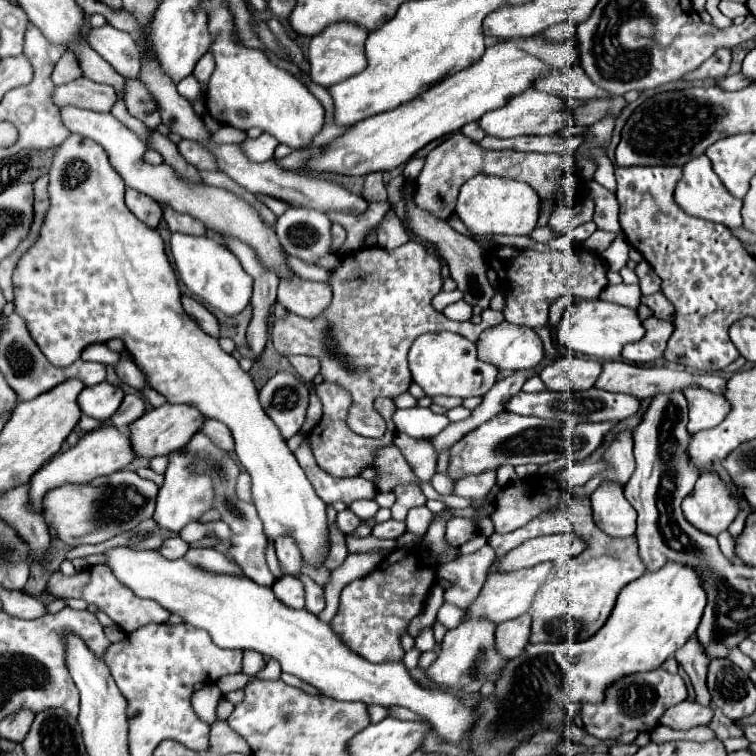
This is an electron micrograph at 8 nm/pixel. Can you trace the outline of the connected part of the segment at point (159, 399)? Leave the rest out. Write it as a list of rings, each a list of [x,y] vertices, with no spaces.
[[[149,383],[141,389],[141,393],[143,393],[143,397],[145,397],[153,407],[161,407],[161,405],[165,403],[165,397],[163,397],[161,393],[157,393],[155,389],[151,389],[151,385],[149,385]]]

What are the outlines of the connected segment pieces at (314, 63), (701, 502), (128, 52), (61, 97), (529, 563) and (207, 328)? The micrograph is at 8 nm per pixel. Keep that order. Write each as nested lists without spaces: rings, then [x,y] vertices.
[[[337,21],[317,33],[311,43],[309,43],[309,63],[311,63],[311,79],[317,85],[331,87],[351,75],[361,73],[367,67],[367,57],[365,57],[365,39],[367,39],[367,29],[347,23],[347,21]]]
[[[705,471],[699,475],[695,489],[685,497],[683,513],[697,529],[719,535],[727,531],[741,511],[741,501],[735,497],[737,493],[743,497],[741,487],[735,483],[727,485],[717,473]]]
[[[111,25],[95,27],[87,33],[87,43],[113,65],[117,73],[123,77],[139,77],[141,71],[141,55],[135,39],[129,33],[117,31]]]
[[[79,77],[67,85],[55,89],[55,103],[57,105],[77,105],[81,109],[109,113],[111,107],[117,103],[117,93],[109,85],[95,83],[87,77]]]
[[[555,533],[525,541],[517,549],[509,551],[499,565],[499,571],[515,571],[521,567],[533,567],[543,561],[563,563],[583,553],[587,543],[575,533]]]
[[[185,295],[181,301],[183,301],[183,307],[185,307],[187,315],[189,315],[207,335],[219,337],[219,321],[217,321],[217,317],[215,317],[207,307],[203,307],[199,301],[195,301],[195,299],[187,297],[187,295]]]

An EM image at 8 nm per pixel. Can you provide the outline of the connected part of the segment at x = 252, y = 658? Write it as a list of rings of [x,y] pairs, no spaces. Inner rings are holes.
[[[247,651],[243,657],[243,675],[257,675],[261,669],[265,669],[265,659],[253,651]]]

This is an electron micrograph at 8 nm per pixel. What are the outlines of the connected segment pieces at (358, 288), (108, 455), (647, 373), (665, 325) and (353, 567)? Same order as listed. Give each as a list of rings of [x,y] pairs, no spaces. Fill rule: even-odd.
[[[407,243],[401,245],[393,251],[381,249],[381,247],[363,247],[359,251],[347,253],[339,257],[339,263],[331,269],[329,275],[329,285],[333,289],[333,301],[331,305],[315,319],[299,317],[291,311],[287,311],[285,317],[273,321],[271,337],[273,345],[279,355],[289,355],[289,353],[299,353],[299,355],[311,355],[321,361],[321,375],[325,381],[335,381],[339,387],[349,391],[353,397],[351,405],[351,417],[349,425],[355,433],[369,437],[369,417],[373,417],[373,401],[377,397],[389,397],[395,399],[397,395],[405,393],[411,385],[411,371],[407,365],[407,353],[413,341],[423,335],[423,333],[433,333],[433,331],[451,331],[457,335],[463,335],[471,341],[477,341],[481,331],[487,327],[495,327],[497,323],[503,321],[503,313],[487,309],[483,311],[481,323],[471,323],[471,321],[451,321],[443,313],[435,311],[431,307],[431,299],[435,293],[441,291],[443,279],[441,279],[441,261],[439,257],[423,247],[421,243]]]
[[[103,425],[95,431],[85,433],[75,447],[67,449],[65,453],[55,455],[47,465],[43,465],[33,477],[31,477],[31,507],[39,511],[39,501],[43,499],[43,493],[47,489],[53,489],[55,485],[65,485],[65,483],[87,483],[93,481],[99,475],[109,475],[115,471],[125,469],[131,461],[135,461],[137,455],[131,447],[129,431],[119,431],[111,425]]]
[[[603,361],[603,369],[599,379],[595,381],[595,389],[603,389],[603,391],[611,391],[611,393],[627,393],[627,395],[635,395],[639,399],[649,399],[655,393],[671,393],[671,391],[681,391],[683,385],[687,385],[687,381],[699,381],[699,385],[703,385],[705,389],[711,389],[713,393],[723,393],[725,391],[725,379],[713,373],[689,373],[685,369],[679,371],[671,371],[671,369],[655,369],[655,367],[635,367],[623,361]]]
[[[649,317],[643,321],[645,335],[635,343],[627,343],[621,351],[621,357],[631,363],[649,363],[657,357],[663,357],[665,345],[673,333],[673,325],[669,321]]]
[[[363,553],[363,555],[347,555],[347,559],[331,571],[331,579],[327,581],[327,585],[323,587],[325,591],[325,603],[327,607],[323,609],[323,613],[319,615],[321,619],[325,619],[327,623],[333,619],[333,615],[337,613],[337,605],[339,605],[339,593],[341,589],[349,583],[355,581],[367,573],[371,573],[371,569],[375,569],[379,565],[383,557],[379,553]]]

